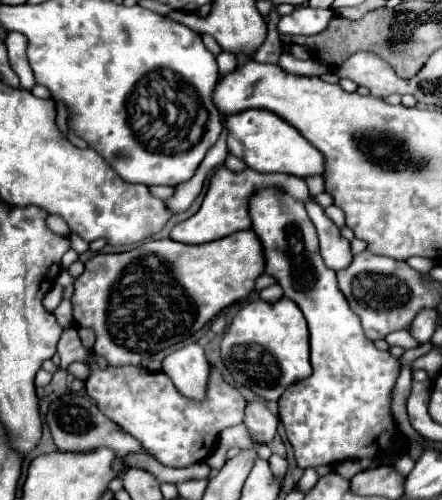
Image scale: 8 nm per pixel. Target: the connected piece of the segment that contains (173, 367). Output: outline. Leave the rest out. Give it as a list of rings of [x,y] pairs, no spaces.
[[[189,344],[175,350],[163,360],[163,372],[171,378],[179,394],[191,400],[205,400],[211,366],[203,354],[203,348]]]

